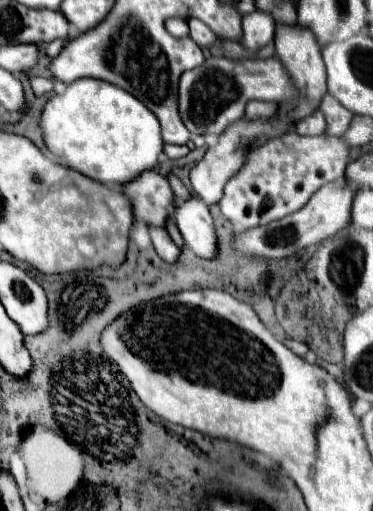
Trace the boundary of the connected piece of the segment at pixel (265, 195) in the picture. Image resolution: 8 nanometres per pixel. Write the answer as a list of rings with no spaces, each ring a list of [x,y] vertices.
[[[296,131],[272,137],[264,145],[256,145],[246,153],[244,165],[224,187],[220,211],[234,225],[234,229],[268,225],[270,221],[282,219],[284,215],[300,209],[322,185],[340,179],[348,161],[350,147],[342,137],[302,137]]]

